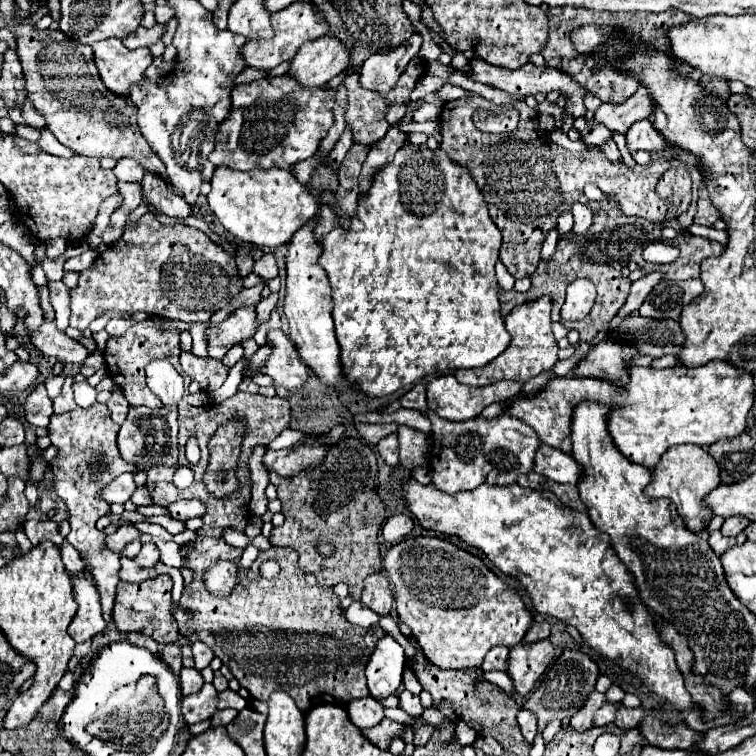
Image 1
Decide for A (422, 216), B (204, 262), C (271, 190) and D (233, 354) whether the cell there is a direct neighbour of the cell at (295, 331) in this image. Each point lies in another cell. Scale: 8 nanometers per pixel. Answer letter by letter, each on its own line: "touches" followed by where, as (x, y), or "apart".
A: touches (331, 314)
B: apart
C: touches (300, 228)
D: apart

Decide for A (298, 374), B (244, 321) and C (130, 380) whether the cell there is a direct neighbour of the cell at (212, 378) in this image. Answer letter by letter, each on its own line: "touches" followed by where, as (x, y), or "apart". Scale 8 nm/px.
A: apart
B: touches (215, 358)
C: touches (180, 362)

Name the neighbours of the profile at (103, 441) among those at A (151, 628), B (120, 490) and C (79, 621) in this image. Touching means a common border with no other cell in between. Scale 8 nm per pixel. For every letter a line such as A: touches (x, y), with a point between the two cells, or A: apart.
A: touches (113, 599)
B: touches (108, 485)
C: touches (99, 601)

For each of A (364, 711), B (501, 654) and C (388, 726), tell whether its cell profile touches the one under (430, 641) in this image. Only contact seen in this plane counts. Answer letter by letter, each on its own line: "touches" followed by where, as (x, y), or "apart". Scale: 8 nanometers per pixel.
A: apart
B: touches (491, 648)
C: apart

